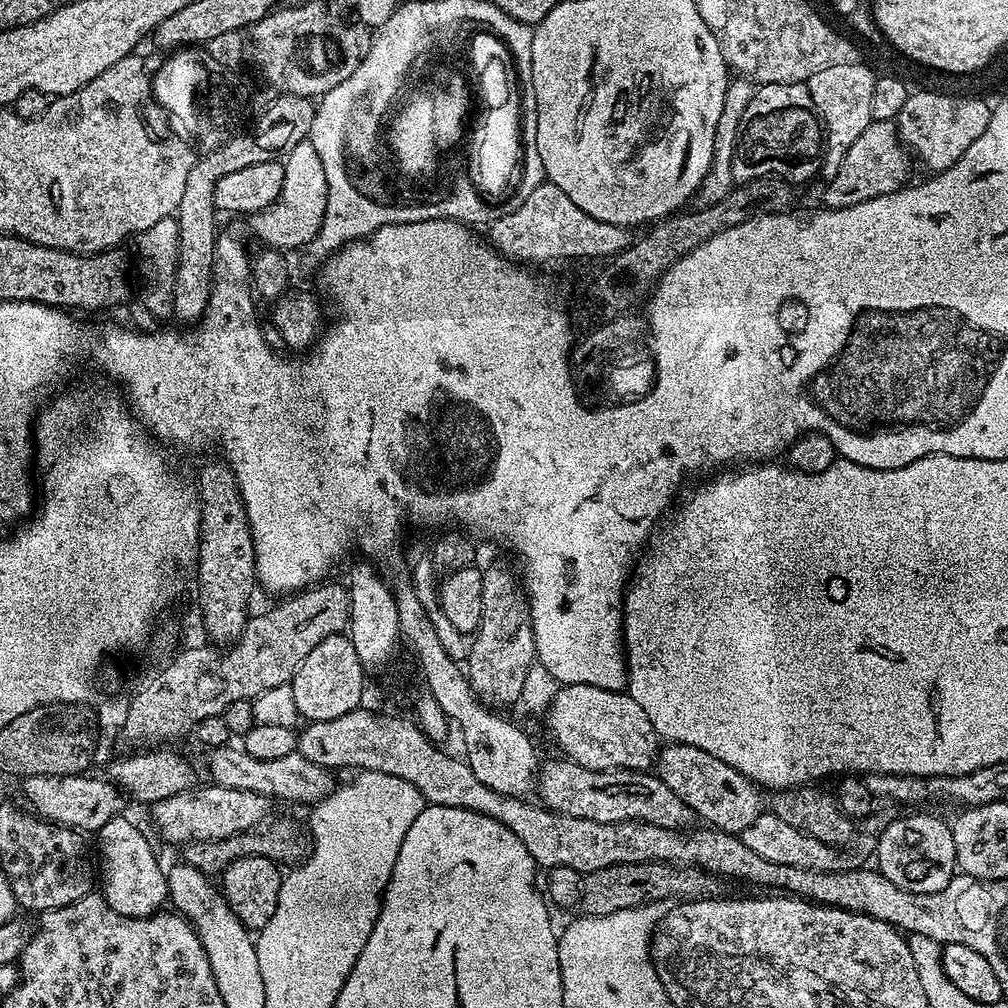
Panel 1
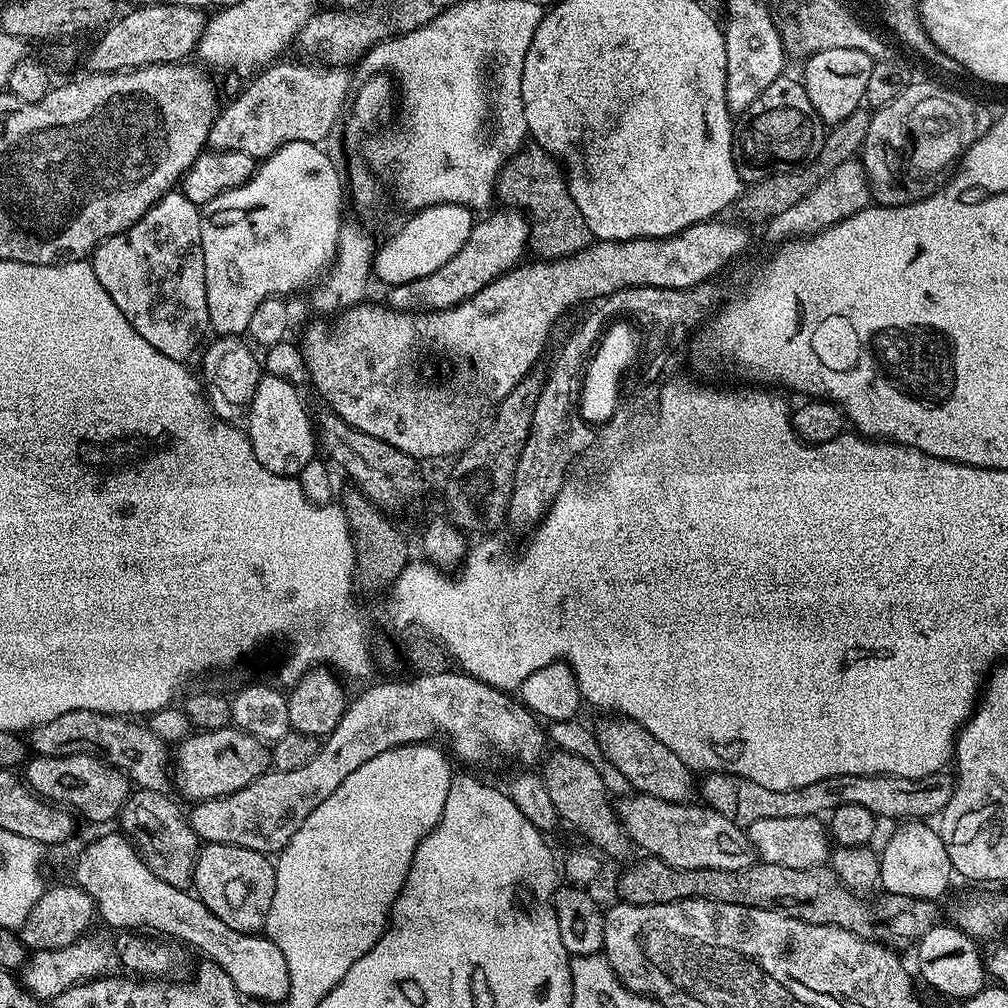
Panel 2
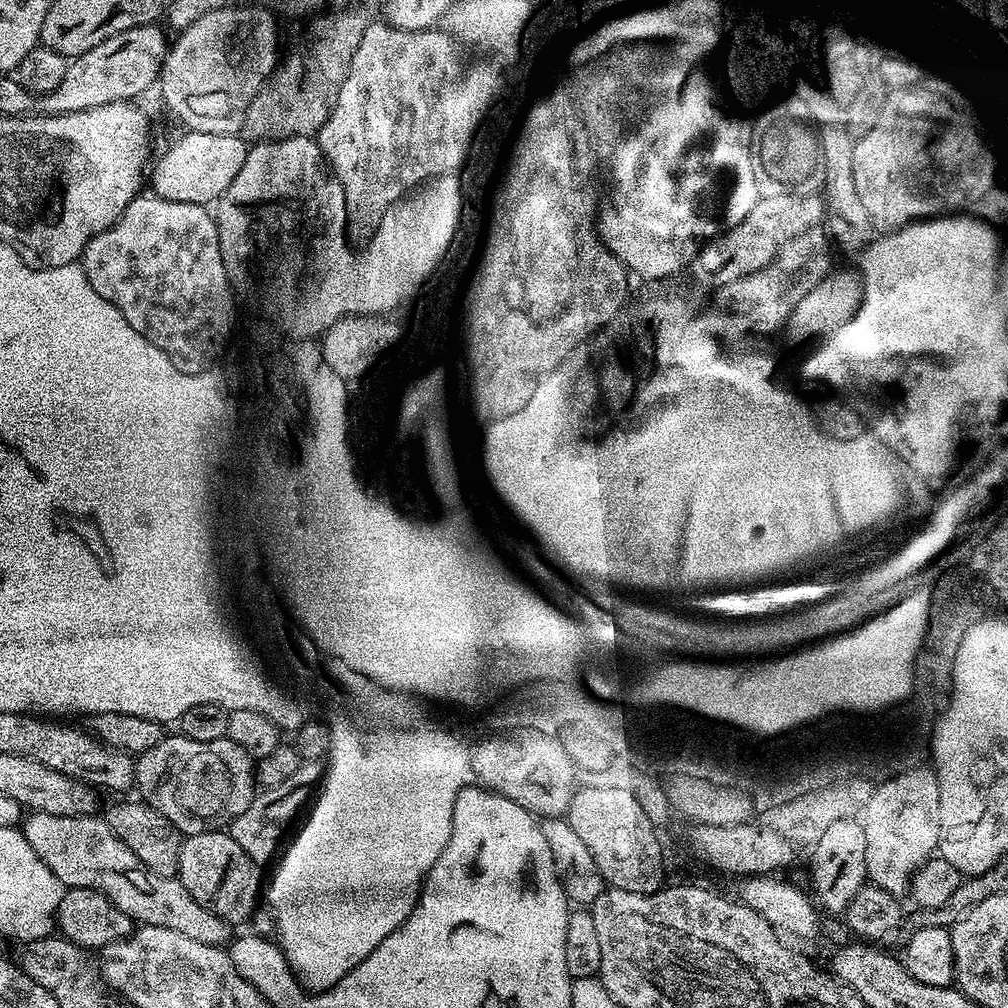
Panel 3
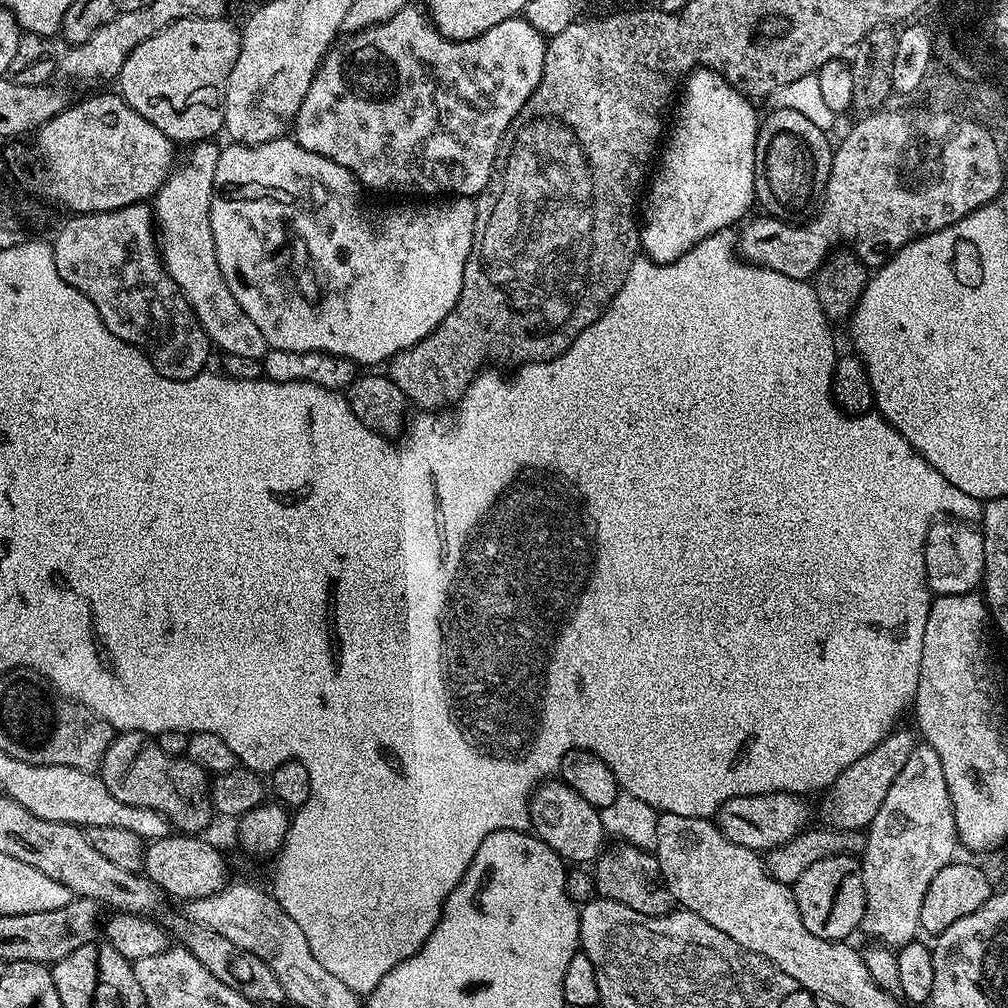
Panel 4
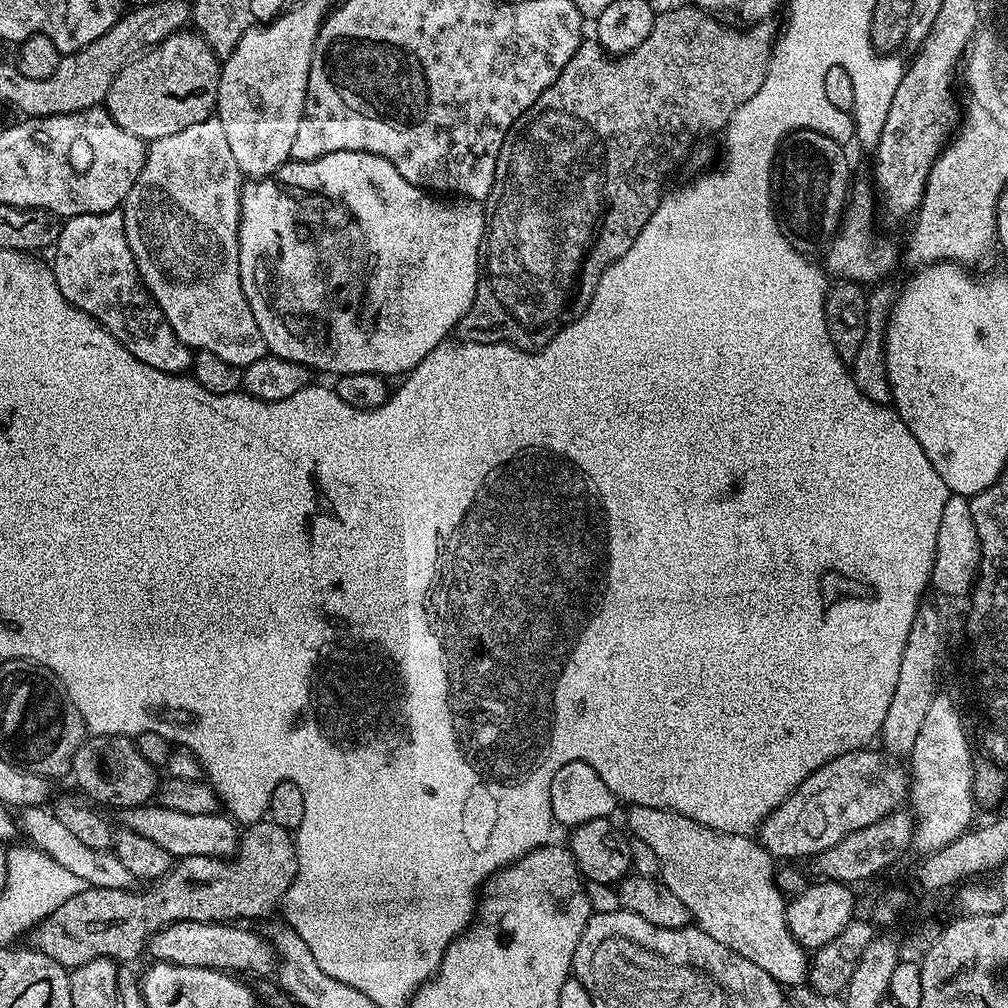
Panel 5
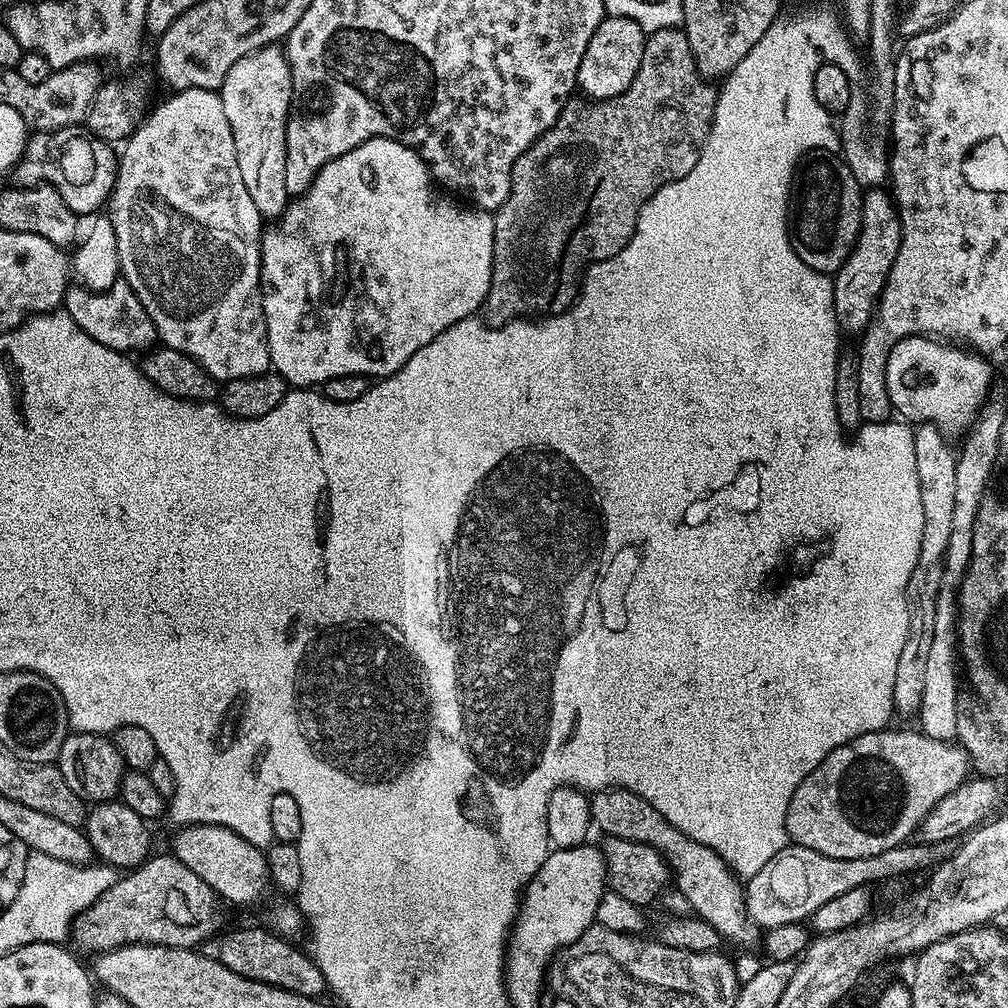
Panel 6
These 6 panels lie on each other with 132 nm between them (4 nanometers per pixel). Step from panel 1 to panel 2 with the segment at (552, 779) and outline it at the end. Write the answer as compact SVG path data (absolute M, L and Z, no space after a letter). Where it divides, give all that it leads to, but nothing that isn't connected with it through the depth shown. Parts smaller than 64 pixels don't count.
M631 794L614 811L629 841L641 848L651 859L661 860L682 870L742 870L757 863L758 857L747 831L730 818L722 818L713 808L703 803L666 802L643 794Z

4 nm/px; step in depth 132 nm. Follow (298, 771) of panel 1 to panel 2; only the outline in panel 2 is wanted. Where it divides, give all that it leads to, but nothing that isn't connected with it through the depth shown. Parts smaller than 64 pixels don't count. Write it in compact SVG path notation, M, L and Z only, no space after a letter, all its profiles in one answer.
M70 710L54 722L31 729L30 748L38 756L97 756L128 777L137 789L167 793L170 788L170 748L143 723L94 710Z

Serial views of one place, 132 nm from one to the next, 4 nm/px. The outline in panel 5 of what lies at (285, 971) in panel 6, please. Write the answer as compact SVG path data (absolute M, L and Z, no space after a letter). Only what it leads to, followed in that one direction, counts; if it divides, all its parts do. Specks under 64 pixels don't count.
M183 920L182 922L174 922L170 926L166 926L161 930L161 932L155 932L151 938L148 940L148 946L146 949L147 955L152 955L151 959L153 961L159 962L161 964L173 964L174 966L198 966L201 970L215 970L218 972L226 972L229 974L244 974L240 972L249 972L252 976L264 976L260 978L268 978L273 975L277 971L278 965L278 957L275 949L272 947L271 943L265 937L260 937L258 933L251 932L251 927L241 926L236 922L213 922L211 924L207 924L206 922L194 922L193 920Z

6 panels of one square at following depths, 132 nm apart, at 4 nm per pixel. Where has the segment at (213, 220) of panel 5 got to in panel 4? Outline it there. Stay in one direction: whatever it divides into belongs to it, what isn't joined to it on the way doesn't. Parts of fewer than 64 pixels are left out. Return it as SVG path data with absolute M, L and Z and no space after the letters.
M211 139L193 143L188 157L173 167L166 182L155 194L150 207L154 227L158 233L160 259L164 268L182 290L186 302L194 310L198 322L206 330L209 341L221 349L221 353L242 358L260 360L269 351L262 330L246 318L242 306L230 294L222 270L218 270L218 254L214 246L214 230L210 230L210 202L216 186L216 171L221 145Z

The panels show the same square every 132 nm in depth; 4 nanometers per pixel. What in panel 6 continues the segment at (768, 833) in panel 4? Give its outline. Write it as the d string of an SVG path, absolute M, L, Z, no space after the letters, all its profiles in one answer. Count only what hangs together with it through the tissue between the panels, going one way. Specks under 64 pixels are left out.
M889 726L880 732L862 734L838 746L814 771L802 786L794 790L786 810L786 830L791 843L801 844L830 858L870 858L894 846L911 841L916 827L958 786L969 779L970 757L959 743L935 740L921 730Z

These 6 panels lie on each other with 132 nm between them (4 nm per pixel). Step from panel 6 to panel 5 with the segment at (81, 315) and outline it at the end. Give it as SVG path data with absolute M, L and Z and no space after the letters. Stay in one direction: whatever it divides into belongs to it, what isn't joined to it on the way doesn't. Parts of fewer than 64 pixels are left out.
M123 211L67 217L59 229L54 245L55 252L56 257L50 260L50 267L56 275L56 285L75 308L93 316L110 335L122 342L122 346L126 346L126 350L130 350L134 358L138 358L138 362L146 362L146 366L154 366L154 370L173 374L184 374L191 369L193 349L182 343L174 334L166 314L162 314L138 274L130 242L126 242Z

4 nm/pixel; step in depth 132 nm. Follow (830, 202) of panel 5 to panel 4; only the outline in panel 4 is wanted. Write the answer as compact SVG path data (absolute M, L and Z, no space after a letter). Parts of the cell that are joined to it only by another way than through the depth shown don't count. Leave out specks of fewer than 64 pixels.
M773 107L771 111L768 117L765 115L761 119L760 133L756 136L755 199L767 215L778 220L800 222L811 217L824 199L834 144L828 141L829 133L814 126L806 114L778 107Z

